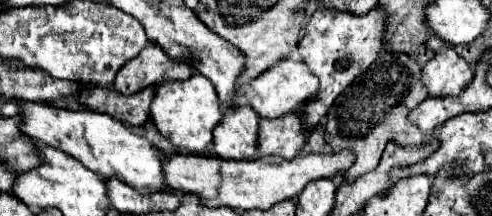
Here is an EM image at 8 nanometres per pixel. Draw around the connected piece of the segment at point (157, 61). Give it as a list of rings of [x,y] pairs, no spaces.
[[[148,44],[136,58],[128,60],[120,68],[114,80],[114,88],[120,94],[134,94],[146,86],[156,86],[164,80],[186,80],[192,74],[192,68],[184,62],[170,60],[162,48]]]

